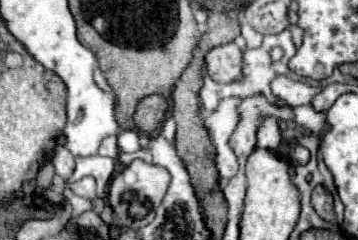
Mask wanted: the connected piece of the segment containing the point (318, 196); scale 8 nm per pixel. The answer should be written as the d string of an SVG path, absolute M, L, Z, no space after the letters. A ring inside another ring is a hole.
M316 186L316 188L314 188L312 206L314 206L314 210L316 210L324 220L334 222L334 198L330 196L330 192L326 192L324 186Z

